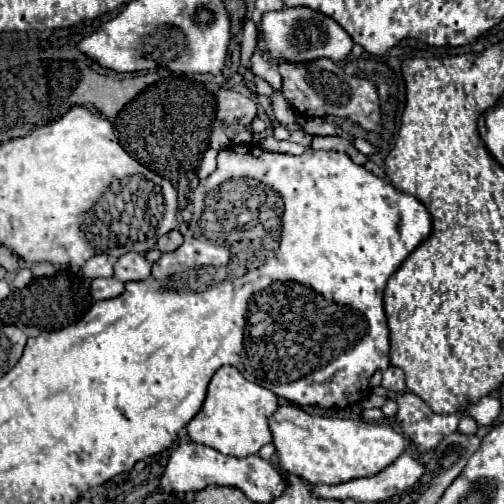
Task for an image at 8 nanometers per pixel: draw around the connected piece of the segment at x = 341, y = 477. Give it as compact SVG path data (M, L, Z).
M294 404L278 406L268 424L272 430L272 444L276 448L276 462L280 468L312 484L340 484L378 474L408 446L404 436L386 424L352 418L312 416Z

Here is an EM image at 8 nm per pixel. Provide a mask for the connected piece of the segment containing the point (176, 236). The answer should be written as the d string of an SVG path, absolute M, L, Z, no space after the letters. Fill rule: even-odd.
M172 230L172 232L168 232L166 236L162 236L162 238L158 240L158 248L160 248L162 252L172 252L172 250L176 250L180 244L182 244L182 234L180 234L178 230Z

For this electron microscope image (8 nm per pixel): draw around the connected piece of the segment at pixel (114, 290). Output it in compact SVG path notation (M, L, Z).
M96 278L90 284L90 294L94 300L108 300L116 298L124 292L124 284L116 278Z

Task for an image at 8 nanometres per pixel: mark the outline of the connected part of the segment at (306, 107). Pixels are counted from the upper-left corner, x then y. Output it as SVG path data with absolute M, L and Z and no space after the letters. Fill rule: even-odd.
M326 58L306 62L306 64L282 62L280 72L284 76L282 96L300 114L316 116L316 118L326 118L328 114L334 114L334 116L342 116L342 118L350 118L352 122L358 122L368 132L376 132L376 134L382 132L380 104L378 104L378 94L372 82L346 76L338 64Z

